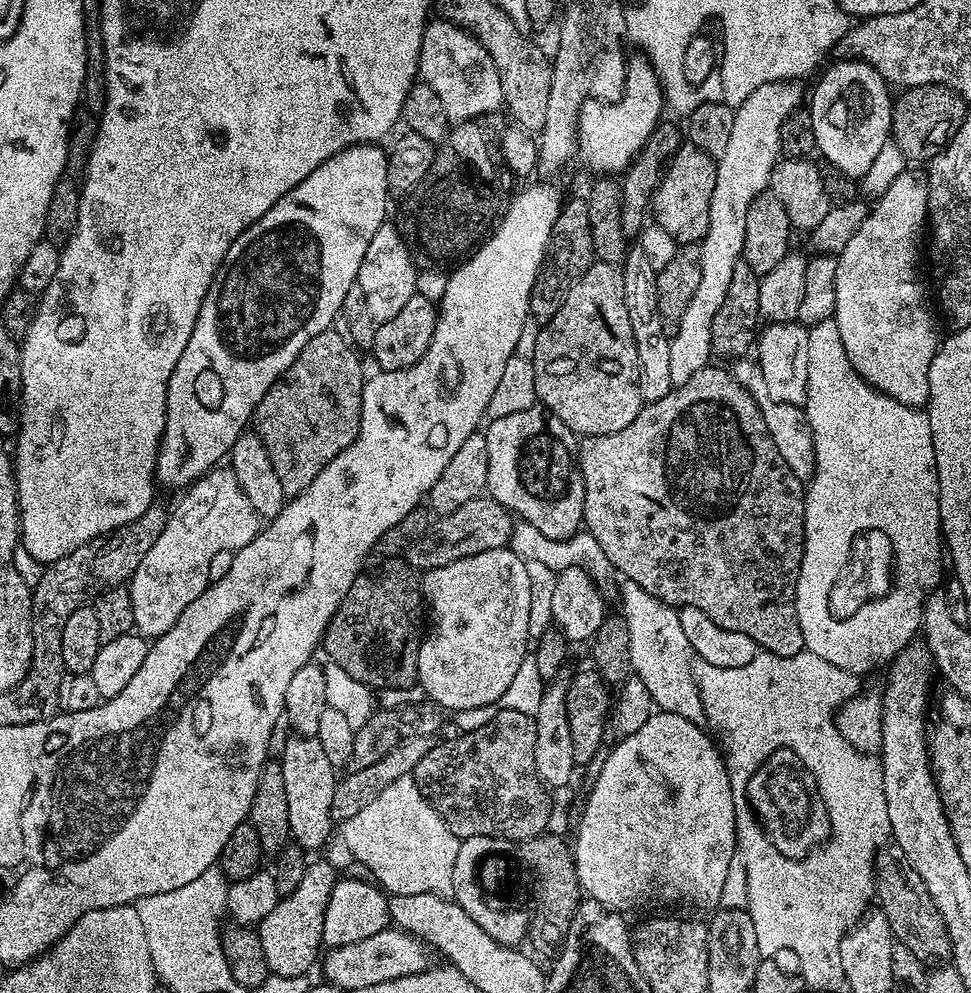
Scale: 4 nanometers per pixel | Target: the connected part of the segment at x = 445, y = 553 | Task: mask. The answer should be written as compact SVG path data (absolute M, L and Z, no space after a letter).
M477 498L466 502L466 506L458 506L458 510L437 515L428 529L409 546L406 559L417 570L450 566L455 560L505 547L511 541L513 527L514 517L508 509L494 499Z

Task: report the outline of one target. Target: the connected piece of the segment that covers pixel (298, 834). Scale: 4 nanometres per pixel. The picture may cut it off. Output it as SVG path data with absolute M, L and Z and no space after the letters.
M289 735L284 753L278 757L282 782L286 782L286 810L290 810L290 836L301 849L320 848L328 840L334 821L331 803L338 781L338 769L326 758L322 742L311 736Z

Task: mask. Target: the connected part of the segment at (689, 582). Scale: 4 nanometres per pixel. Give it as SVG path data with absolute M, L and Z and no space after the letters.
M715 366L698 370L698 374L690 374L686 382L675 385L666 398L658 398L658 402L644 404L638 418L630 422L622 430L614 430L614 434L601 436L585 436L578 444L578 471L584 483L584 522L583 527L598 542L598 546L608 559L609 565L621 572L620 576L646 590L654 598L672 605L675 609L697 608L702 610L718 626L726 630L738 630L738 634L746 634L754 638L760 645L758 630L768 630L768 622L772 620L774 604L796 604L796 579L800 573L800 563L804 553L804 497L806 488L782 462L782 454L778 454L778 446L774 446L774 438L770 438L770 430L766 426L760 405L748 391L742 387L731 371Z

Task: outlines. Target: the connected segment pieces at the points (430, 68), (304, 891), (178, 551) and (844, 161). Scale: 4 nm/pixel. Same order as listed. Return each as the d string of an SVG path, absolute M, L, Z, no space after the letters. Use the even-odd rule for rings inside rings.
M432 18L425 23L418 76L434 90L434 94L438 94L449 121L473 120L475 116L501 111L504 102L502 82L490 54L472 33L449 20Z
M326 860L309 861L298 886L288 896L281 897L266 918L256 926L262 954L269 973L280 977L305 976L320 956L323 945L322 926L325 924L326 906L336 885L338 873ZM318 948L320 949L318 950Z
M231 467L211 468L199 480L192 481L181 496L184 497L177 502L176 509L171 509L162 534L158 534L158 542L154 542L154 546L146 550L146 558L138 562L138 570L134 570L127 585L130 602L134 606L135 631L145 638L155 638L170 630L170 626L178 622L182 610L186 610L186 606L190 606L190 602L194 602L198 594L208 589L210 561L220 548L235 550L246 546L246 542L256 537L262 527L262 518L250 506L250 500L246 498L242 486L238 486L238 478L232 473Z
M846 58L830 67L817 82L808 105L814 127L815 147L842 173L863 179L869 169L879 161L882 148L888 143L892 128L892 94L886 80L869 64Z

